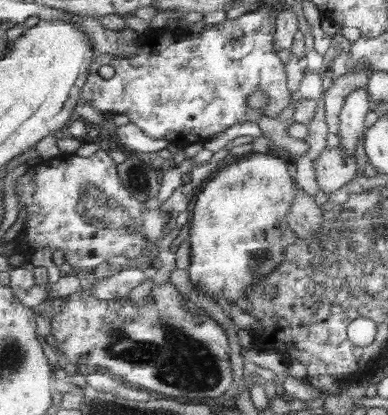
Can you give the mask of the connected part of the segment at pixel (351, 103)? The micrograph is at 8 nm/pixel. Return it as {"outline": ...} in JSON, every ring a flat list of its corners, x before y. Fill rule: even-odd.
{"outline":[[367,86,359,87,351,92,344,100,342,109,339,112,339,141,343,150,355,155,355,149,360,138,365,139,365,117,372,111,370,92]]}

